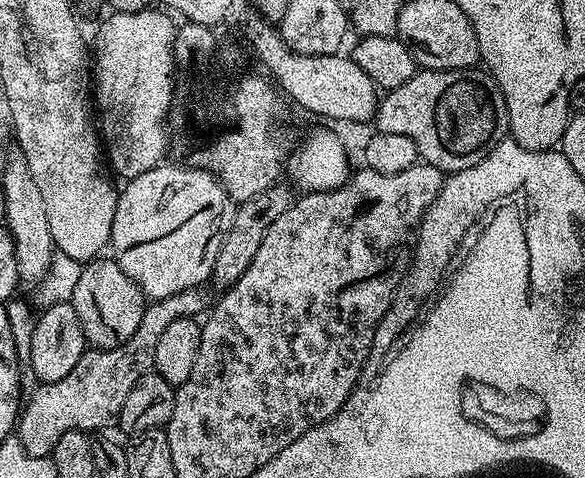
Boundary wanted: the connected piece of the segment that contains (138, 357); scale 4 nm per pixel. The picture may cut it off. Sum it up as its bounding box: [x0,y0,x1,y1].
[17,288,208,458]

